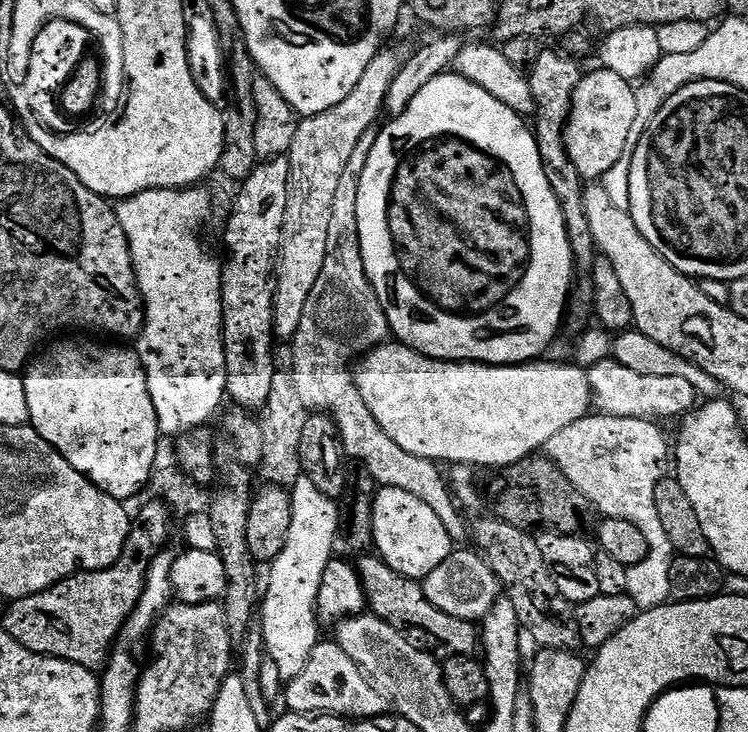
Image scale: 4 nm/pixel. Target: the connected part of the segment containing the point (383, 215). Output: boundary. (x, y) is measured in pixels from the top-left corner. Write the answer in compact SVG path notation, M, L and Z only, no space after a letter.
M445 74L434 78L434 82L422 86L422 90L418 90L418 94L414 98L414 102L410 102L410 106L406 106L406 110L398 117L389 119L389 124L384 129L376 132L376 141L374 142L374 150L370 150L370 158L366 158L366 170L362 170L362 178L358 186L358 234L360 235L360 249L362 250L362 262L364 269L368 275L368 281L372 284L372 289L376 291L378 302L382 306L382 310L388 319L388 327L391 335L395 337L399 343L405 344L407 348L413 348L416 352L421 352L423 356L430 356L433 360L451 360L453 362L475 362L478 364L527 364L535 361L548 347L552 344L552 339L560 332L560 324L565 323L566 309L570 303L570 297L574 291L574 279L572 280L572 272L577 271L576 261L572 259L572 247L570 246L570 238L566 230L566 222L562 214L562 206L558 202L558 198L554 194L554 190L550 186L550 182L546 178L546 170L542 166L542 158L538 154L538 146L536 145L536 133L531 127L526 125L525 117L518 115L514 110L510 110L510 106L506 106L502 102L498 102L498 98L494 98L492 94L486 94L486 90L482 90L480 86L474 86L472 82L457 76L455 74Z

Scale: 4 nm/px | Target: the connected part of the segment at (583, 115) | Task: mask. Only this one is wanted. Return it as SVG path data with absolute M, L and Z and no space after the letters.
M597 67L597 72L581 75L574 90L572 109L564 126L566 154L578 170L581 181L596 182L622 158L626 150L626 138L634 126L636 113L636 88L626 78L618 78L609 68Z

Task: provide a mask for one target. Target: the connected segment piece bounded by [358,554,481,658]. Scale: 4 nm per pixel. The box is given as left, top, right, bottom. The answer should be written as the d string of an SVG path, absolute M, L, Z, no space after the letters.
M364 554L359 560L360 585L364 588L371 615L382 618L382 622L410 634L419 647L431 650L441 657L477 655L481 642L477 625L473 621L442 614L442 610L438 610L438 606L434 606L434 602L426 598L421 581L398 574L386 561L381 560L379 555Z

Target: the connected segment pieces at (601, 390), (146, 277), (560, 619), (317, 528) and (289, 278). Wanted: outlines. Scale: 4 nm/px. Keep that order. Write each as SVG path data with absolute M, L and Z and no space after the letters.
M611 358L598 362L593 368L587 369L587 373L595 411L606 416L665 422L664 420L672 420L675 416L677 418L687 416L698 404L698 394L694 386L686 382L686 378L657 378L654 374L637 374L635 370L626 370L626 366Z
M193 186L146 190L127 196L115 205L118 222L122 230L126 230L136 271L136 284L140 288L140 295L144 297L144 326L136 340L136 351L146 370L147 389L158 414L161 435L165 437L176 438L207 425L227 395L224 307L220 288L222 268L219 263L212 261L203 242L195 236L212 212L212 200L202 189Z
M495 516L482 518L476 524L473 523L471 529L471 537L473 544L480 554L491 566L492 572L499 578L505 597L514 606L514 612L518 615L521 629L537 643L540 648L554 649L573 649L579 643L579 632L577 630L577 622L575 620L575 607L569 603L562 594L554 586L553 579L550 578L549 572L545 570L545 564L542 562L542 552L538 548L535 537L517 527L504 523Z
M301 474L290 491L290 538L286 538L282 554L271 561L268 593L263 593L258 608L258 627L264 634L267 659L276 663L278 674L282 674L285 682L293 680L298 674L302 674L302 670L306 670L310 654L321 643L322 625L316 619L318 586L322 586L322 574L334 558L332 547L338 544L338 533L342 528L342 508L340 512L336 505L339 503L333 497L322 494L322 490L318 490L318 486L314 486L308 476Z
M391 46L380 49L366 66L366 74L358 78L358 86L338 102L338 106L330 106L322 114L306 116L300 120L298 130L294 134L294 146L288 151L290 162L290 182L286 198L286 218L284 230L280 233L280 251L278 263L274 269L274 291L272 293L272 331L275 339L280 342L290 342L298 334L298 325L302 323L302 310L306 310L306 298L310 298L310 290L314 290L314 282L318 282L318 274L322 274L322 262L326 262L326 238L330 230L330 214L334 206L334 194L338 191L338 178L342 170L346 170L346 162L354 154L354 146L373 127L379 116L384 112L386 94L390 90L390 82L400 72L402 56L399 56Z

